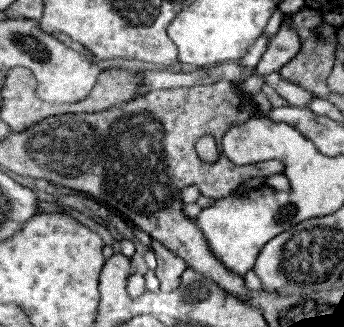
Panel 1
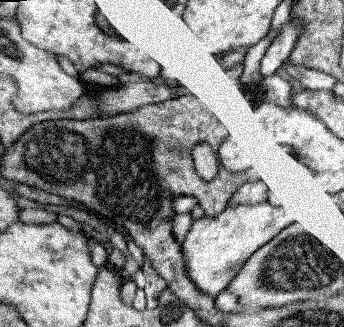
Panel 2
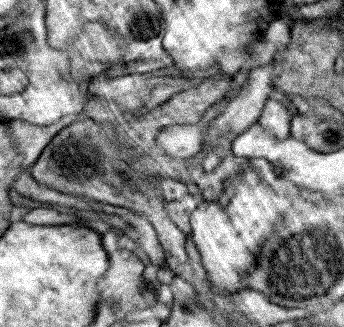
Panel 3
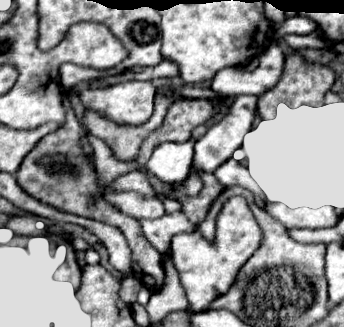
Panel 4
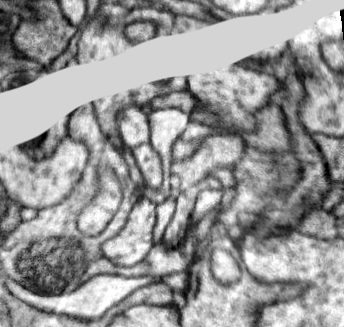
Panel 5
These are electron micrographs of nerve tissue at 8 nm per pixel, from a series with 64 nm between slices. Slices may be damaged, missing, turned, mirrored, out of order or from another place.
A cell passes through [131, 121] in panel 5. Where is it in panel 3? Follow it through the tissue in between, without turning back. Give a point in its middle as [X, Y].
[243, 114]

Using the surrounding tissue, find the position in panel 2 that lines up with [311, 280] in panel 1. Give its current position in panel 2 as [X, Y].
[315, 282]

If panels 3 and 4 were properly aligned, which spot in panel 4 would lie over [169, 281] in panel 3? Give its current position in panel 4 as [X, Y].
[146, 300]

